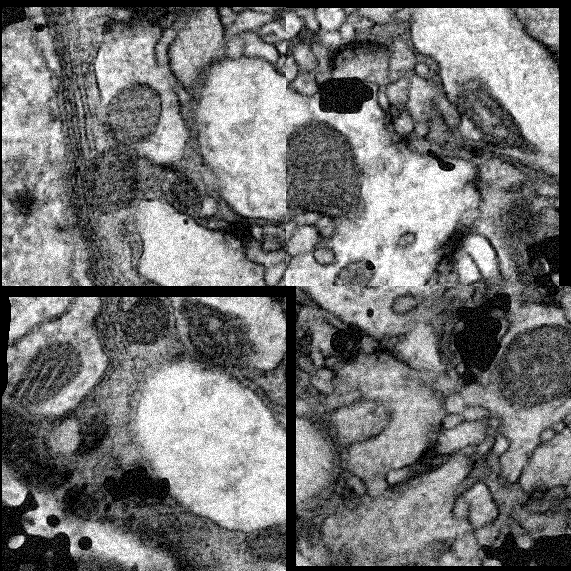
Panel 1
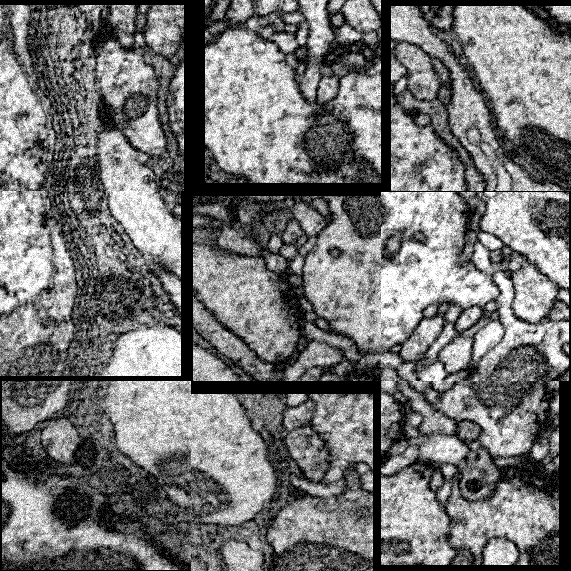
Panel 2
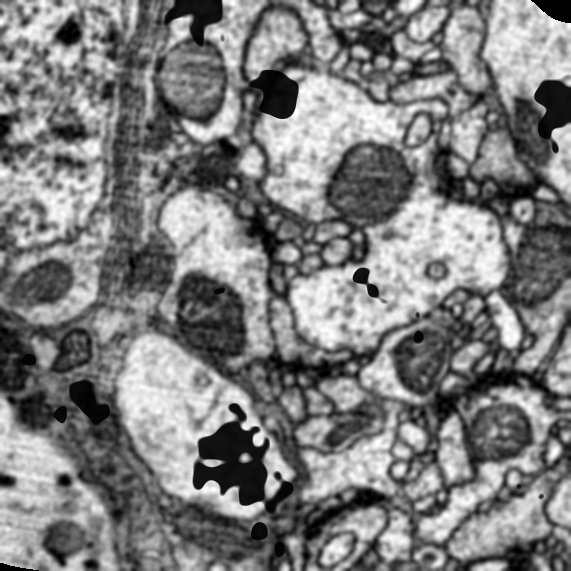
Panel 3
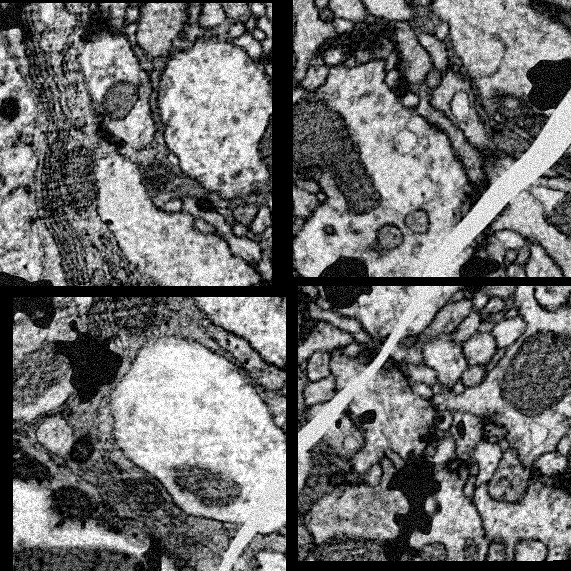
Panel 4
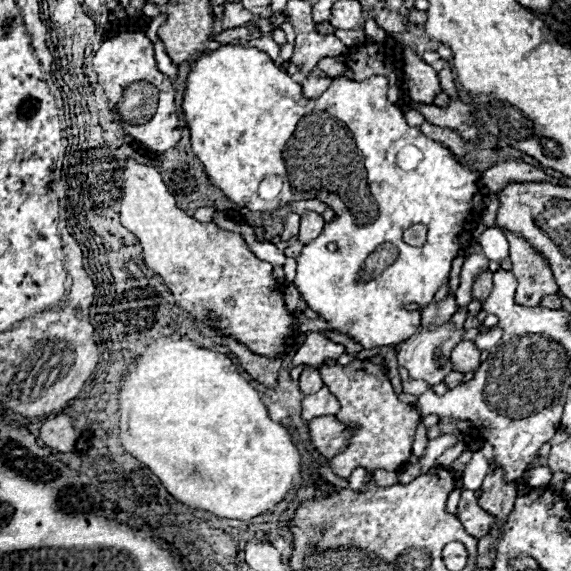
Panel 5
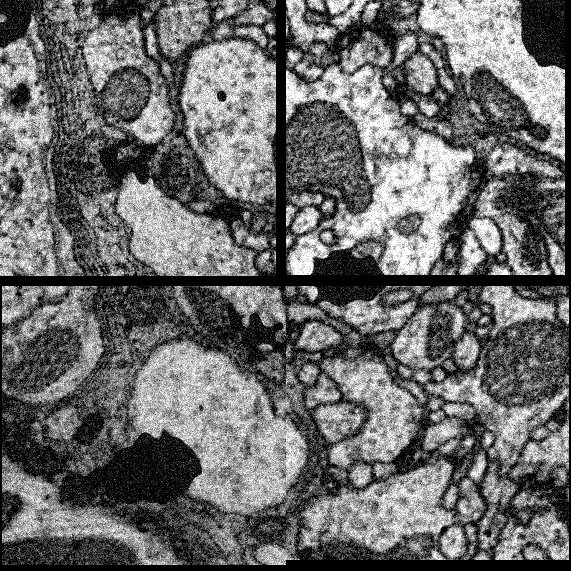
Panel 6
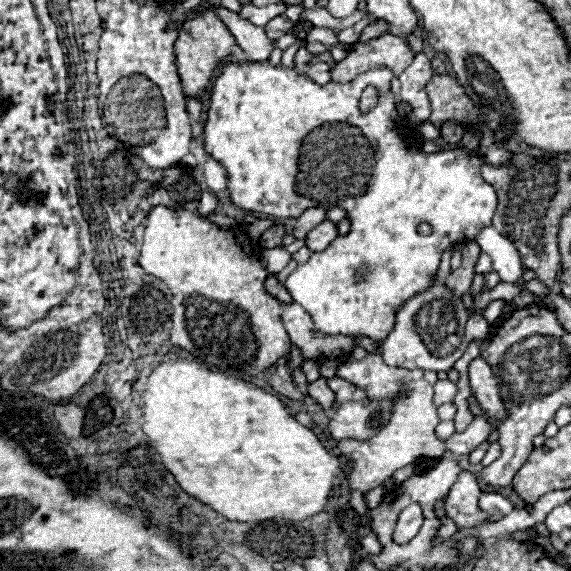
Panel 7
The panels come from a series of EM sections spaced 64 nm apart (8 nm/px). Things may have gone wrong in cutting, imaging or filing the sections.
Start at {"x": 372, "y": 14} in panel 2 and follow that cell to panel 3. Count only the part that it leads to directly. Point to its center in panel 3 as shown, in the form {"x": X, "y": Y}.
{"x": 422, "y": 26}

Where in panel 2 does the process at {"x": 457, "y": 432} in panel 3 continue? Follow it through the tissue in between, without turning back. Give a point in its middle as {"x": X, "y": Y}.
{"x": 456, "y": 356}

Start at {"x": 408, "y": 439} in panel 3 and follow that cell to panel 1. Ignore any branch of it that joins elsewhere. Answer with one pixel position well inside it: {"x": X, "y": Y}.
{"x": 445, "y": 383}

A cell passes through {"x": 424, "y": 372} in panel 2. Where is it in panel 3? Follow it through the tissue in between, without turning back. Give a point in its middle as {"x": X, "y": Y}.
{"x": 408, "y": 367}

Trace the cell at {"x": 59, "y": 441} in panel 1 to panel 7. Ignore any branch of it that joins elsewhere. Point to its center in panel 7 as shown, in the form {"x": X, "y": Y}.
{"x": 70, "y": 418}

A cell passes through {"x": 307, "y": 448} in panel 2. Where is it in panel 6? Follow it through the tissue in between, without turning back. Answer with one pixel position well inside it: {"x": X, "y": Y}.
{"x": 338, "y": 421}

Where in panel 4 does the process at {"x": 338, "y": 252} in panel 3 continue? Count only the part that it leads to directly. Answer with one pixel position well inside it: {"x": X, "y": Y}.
{"x": 305, "y": 202}

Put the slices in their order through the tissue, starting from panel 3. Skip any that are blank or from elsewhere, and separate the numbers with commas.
3, 7, 1, 6, 5, 4, 2

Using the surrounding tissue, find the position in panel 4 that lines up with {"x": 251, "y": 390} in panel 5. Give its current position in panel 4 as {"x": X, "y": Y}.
{"x": 261, "y": 399}

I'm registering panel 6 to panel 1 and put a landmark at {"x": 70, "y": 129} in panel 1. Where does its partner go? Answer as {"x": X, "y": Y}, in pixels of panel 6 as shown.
{"x": 59, "y": 113}

